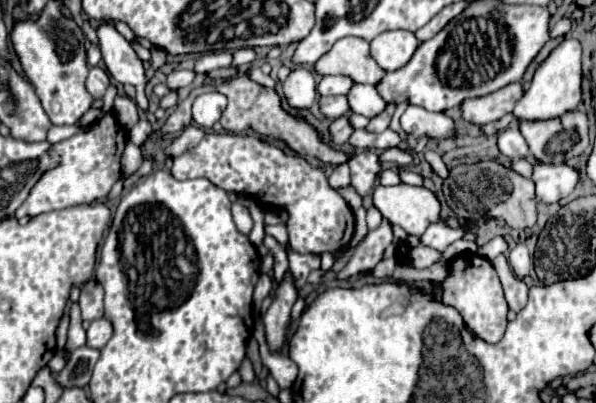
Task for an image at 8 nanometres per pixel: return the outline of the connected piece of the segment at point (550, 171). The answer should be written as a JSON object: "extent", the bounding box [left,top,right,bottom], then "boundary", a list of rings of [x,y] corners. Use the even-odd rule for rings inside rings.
{"extent":[531,163,579,203],"boundary":[[[537,163],[531,179],[535,181],[537,197],[545,203],[555,203],[573,191],[579,181],[579,173],[569,165]]]}

